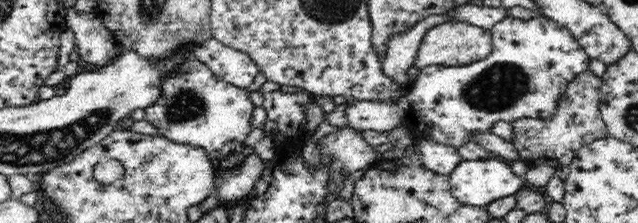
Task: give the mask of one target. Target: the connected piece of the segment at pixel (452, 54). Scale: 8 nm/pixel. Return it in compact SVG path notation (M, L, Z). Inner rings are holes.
M447 21L427 30L420 44L414 66L419 70L429 64L444 64L447 67L455 67L485 59L491 51L492 35L490 30L465 22Z

